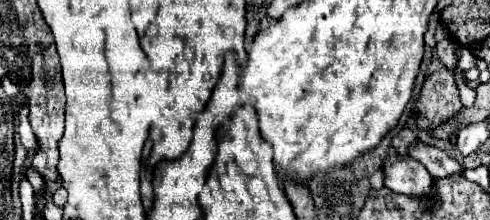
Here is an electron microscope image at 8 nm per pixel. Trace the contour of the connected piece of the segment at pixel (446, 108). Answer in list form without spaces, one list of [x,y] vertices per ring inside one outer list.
[[[440,67],[426,77],[416,99],[416,125],[418,129],[436,129],[442,115],[458,115],[464,105],[456,87],[456,71]]]

